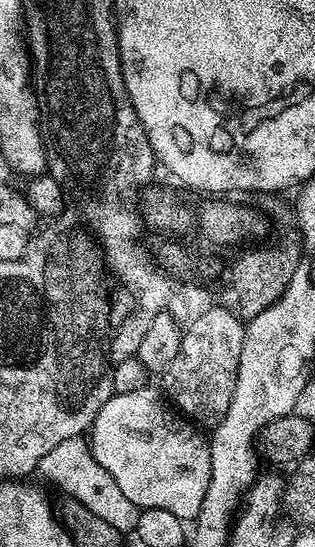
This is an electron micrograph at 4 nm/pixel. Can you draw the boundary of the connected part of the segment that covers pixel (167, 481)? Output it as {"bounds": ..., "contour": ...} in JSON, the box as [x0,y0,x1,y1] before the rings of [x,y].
{"bounds":[90,385,210,520],"contour":[[[151,385],[138,388],[138,392],[126,392],[125,394],[113,393],[112,397],[106,400],[106,404],[98,412],[98,416],[92,421],[90,427],[90,445],[94,460],[98,462],[114,478],[118,488],[126,499],[130,500],[140,508],[140,510],[149,510],[150,508],[166,508],[166,512],[174,512],[174,516],[185,520],[194,520],[202,508],[202,500],[206,496],[206,488],[210,484],[210,448],[209,439],[199,434],[201,431],[189,419],[181,416],[175,409],[170,408],[165,395],[159,389],[152,390]]]}

